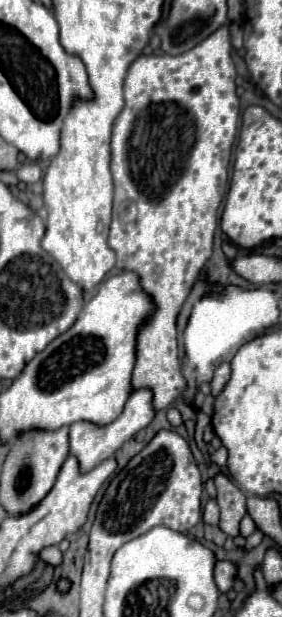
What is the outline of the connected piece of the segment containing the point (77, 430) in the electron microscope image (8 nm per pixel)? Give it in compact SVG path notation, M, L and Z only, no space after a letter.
M139 389L139 391L133 391L125 403L125 409L123 413L109 425L105 427L99 427L99 425L93 425L93 423L87 423L87 421L79 421L79 423L73 423L71 425L71 431L69 431L69 455L77 457L79 461L79 469L81 473L87 473L91 471L93 467L97 467L101 461L109 459L115 455L115 451L125 443L129 441L139 429L147 427L153 419L153 407L151 407L151 391L149 389Z

